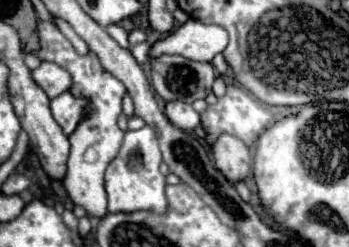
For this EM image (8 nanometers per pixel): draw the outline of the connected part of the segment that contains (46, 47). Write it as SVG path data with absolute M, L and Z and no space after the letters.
M50 22L38 24L40 32L40 60L56 62L62 68L66 68L72 74L72 88L70 92L74 96L86 96L90 100L90 114L86 120L82 120L76 128L76 132L70 136L70 158L68 158L68 174L64 176L64 188L74 204L82 206L88 216L104 218L108 216L108 194L104 188L104 170L110 164L110 160L118 154L118 148L122 144L124 132L118 128L116 120L122 112L122 98L126 94L126 88L120 80L116 80L112 74L108 74L94 52L88 56L80 56L72 44L66 40L66 36Z

